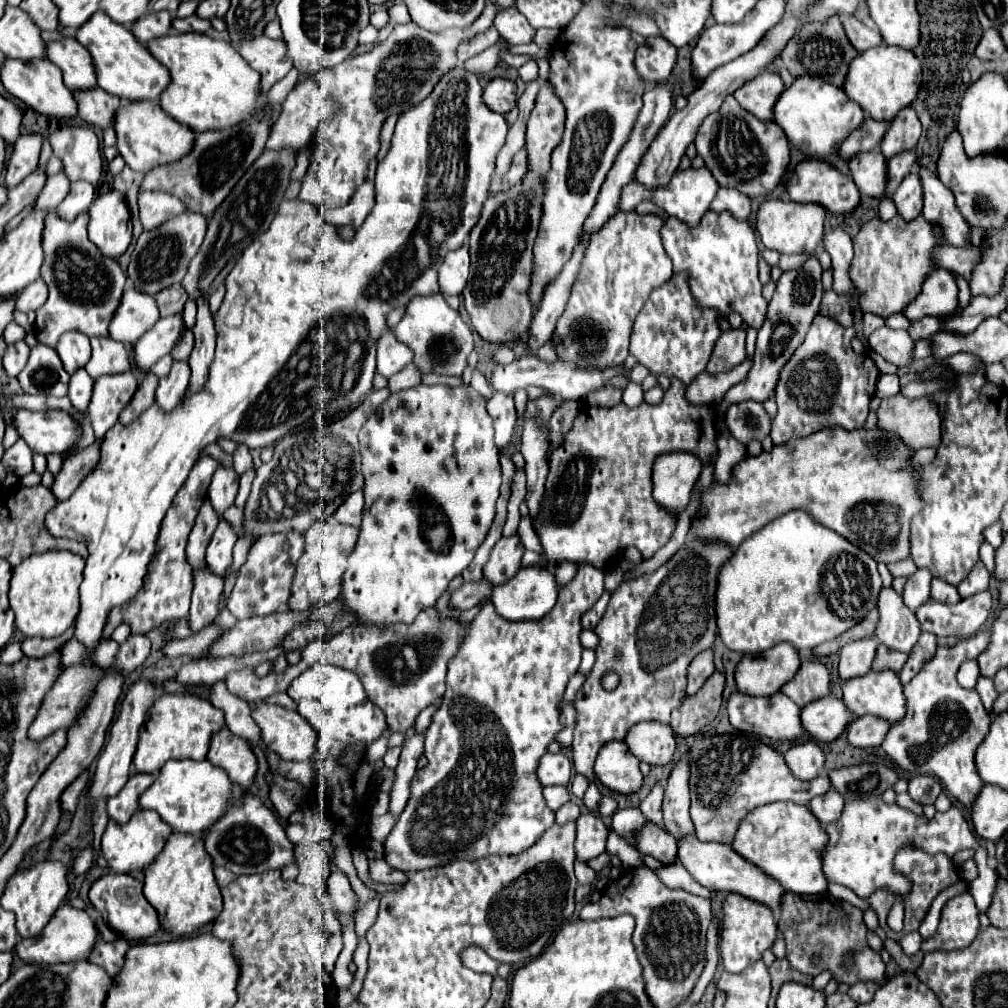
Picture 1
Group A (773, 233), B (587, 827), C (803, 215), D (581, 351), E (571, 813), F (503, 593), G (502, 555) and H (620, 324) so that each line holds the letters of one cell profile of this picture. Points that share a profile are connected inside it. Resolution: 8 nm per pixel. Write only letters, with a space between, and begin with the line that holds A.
A C
B
D H
E
F
G

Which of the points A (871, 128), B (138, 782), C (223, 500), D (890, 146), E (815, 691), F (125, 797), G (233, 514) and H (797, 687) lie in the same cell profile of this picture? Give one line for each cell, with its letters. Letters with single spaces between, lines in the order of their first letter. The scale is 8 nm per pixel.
A
B F
C
D
E H
G

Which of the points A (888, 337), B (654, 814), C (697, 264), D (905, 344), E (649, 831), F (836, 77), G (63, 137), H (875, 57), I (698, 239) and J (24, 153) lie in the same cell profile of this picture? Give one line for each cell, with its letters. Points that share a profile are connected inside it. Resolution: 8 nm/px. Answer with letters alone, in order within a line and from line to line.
A D
B
C I
E
F
G
H
J

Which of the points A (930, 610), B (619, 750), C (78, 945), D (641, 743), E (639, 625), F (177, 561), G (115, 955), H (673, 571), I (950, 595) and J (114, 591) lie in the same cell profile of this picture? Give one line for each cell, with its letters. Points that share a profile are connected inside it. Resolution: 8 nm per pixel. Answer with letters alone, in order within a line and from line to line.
A
B
C
D
E H
F
G
I
J

